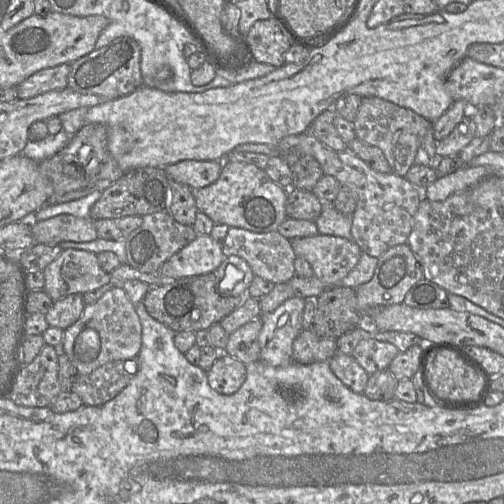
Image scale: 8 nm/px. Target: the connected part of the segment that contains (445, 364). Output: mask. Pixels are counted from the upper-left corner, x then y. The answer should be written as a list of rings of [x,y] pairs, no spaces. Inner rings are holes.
[[[440,350],[430,359],[427,366],[427,378],[439,396],[455,403],[480,400],[487,389],[487,379],[482,368],[476,363],[466,362],[450,350]]]

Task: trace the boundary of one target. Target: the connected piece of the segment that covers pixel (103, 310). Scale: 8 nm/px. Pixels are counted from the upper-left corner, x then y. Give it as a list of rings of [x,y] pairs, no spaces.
[[[113,286],[95,303],[86,305],[80,318],[64,329],[61,348],[77,375],[83,376],[109,362],[137,357],[141,345],[142,326],[135,306],[120,286]]]

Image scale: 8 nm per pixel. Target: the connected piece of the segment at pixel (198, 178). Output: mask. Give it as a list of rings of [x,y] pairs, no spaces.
[[[184,160],[164,168],[171,181],[200,189],[215,182],[221,173],[222,161]]]

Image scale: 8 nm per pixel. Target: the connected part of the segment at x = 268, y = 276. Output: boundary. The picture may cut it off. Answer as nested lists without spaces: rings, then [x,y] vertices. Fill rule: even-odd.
[[[230,227],[222,251],[225,256],[243,258],[251,267],[255,276],[274,284],[289,282],[295,276],[294,260],[297,257],[289,239],[276,231],[252,232],[242,228]]]

